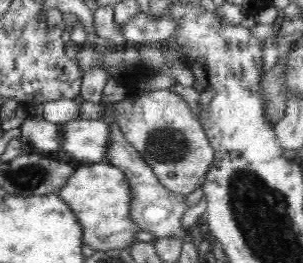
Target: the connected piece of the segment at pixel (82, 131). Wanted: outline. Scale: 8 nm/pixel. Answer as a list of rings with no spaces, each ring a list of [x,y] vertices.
[[[77,118],[61,123],[61,148],[81,164],[108,163],[109,125],[103,118],[87,120]]]

